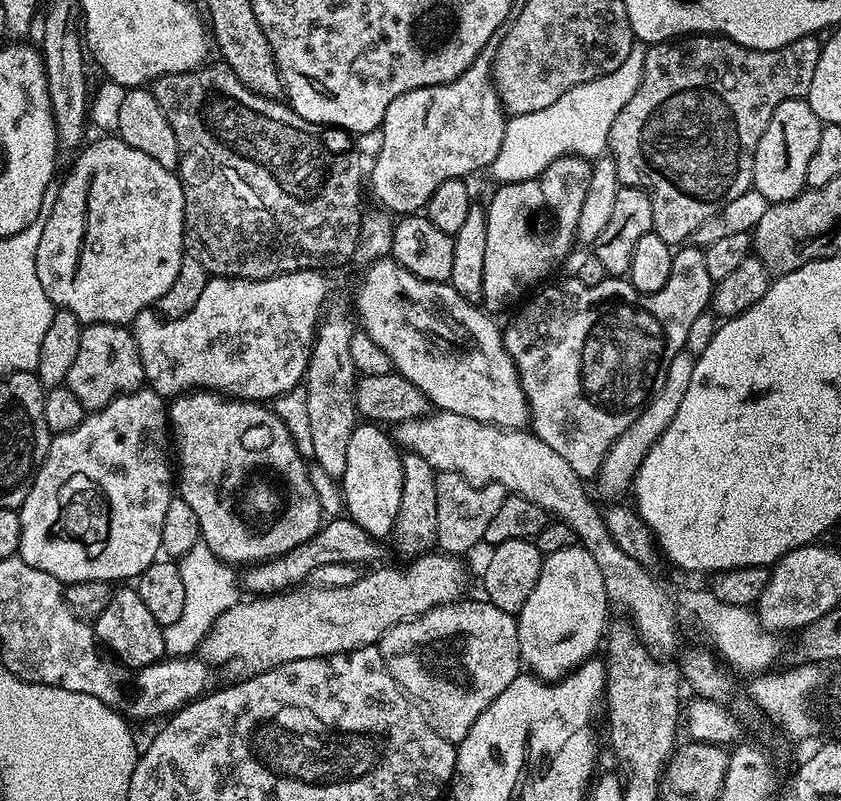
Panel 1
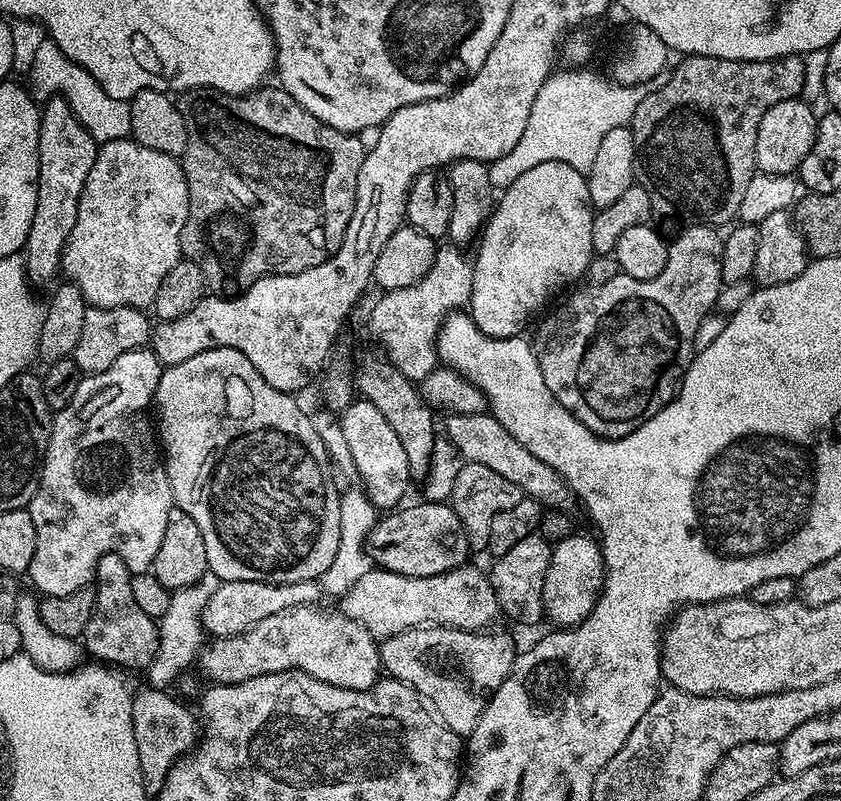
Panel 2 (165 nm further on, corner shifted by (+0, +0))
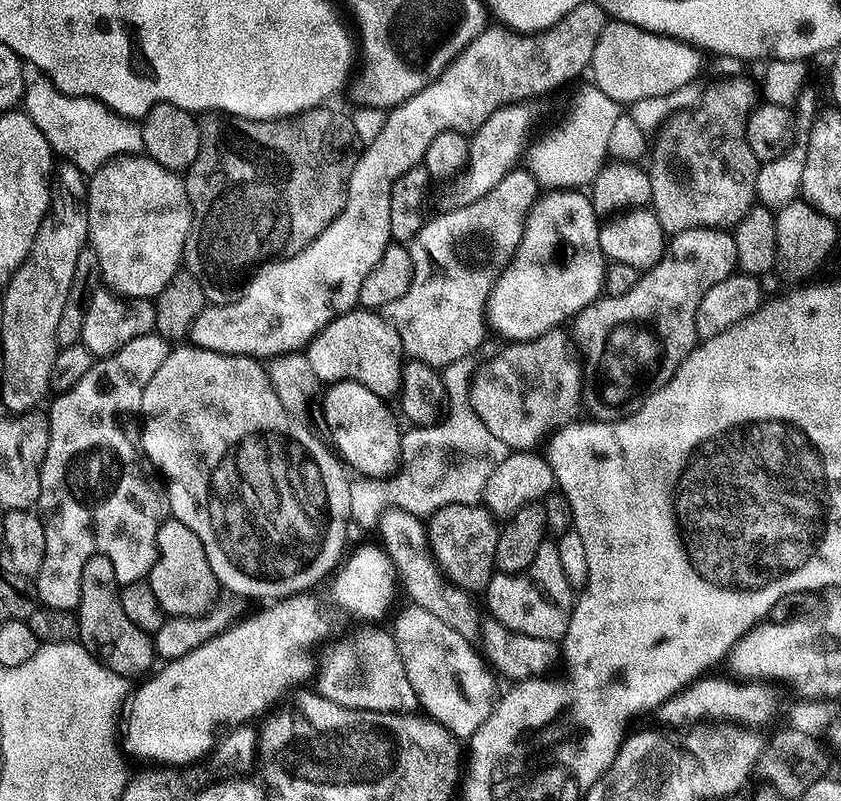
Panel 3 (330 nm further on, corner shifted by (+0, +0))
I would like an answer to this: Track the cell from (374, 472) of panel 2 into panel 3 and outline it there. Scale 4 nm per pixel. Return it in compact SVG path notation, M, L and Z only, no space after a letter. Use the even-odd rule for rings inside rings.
M339 380L337 384L327 385L323 396L324 424L332 431L331 443L341 461L361 477L392 476L401 464L402 428L396 425L391 410L384 405L387 403L370 390L366 390L366 386L349 380Z

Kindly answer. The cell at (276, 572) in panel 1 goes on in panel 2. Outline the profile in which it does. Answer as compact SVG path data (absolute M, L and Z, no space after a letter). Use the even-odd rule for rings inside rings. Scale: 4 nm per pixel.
M421 503L389 511L377 519L366 543L367 555L377 569L403 576L433 576L461 567L467 561L464 559L470 553L468 535L451 503Z

